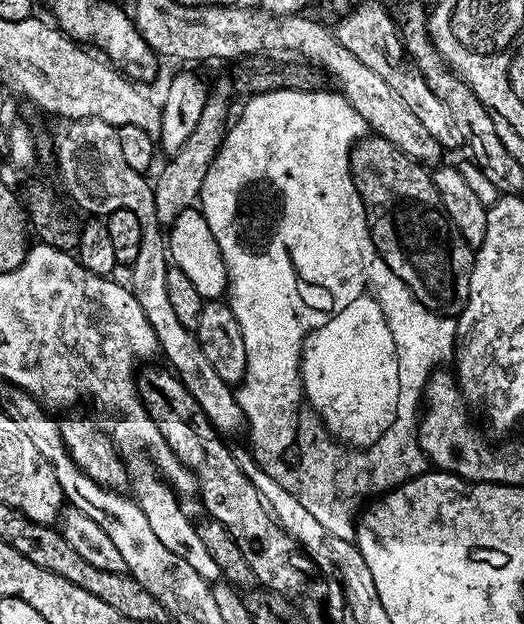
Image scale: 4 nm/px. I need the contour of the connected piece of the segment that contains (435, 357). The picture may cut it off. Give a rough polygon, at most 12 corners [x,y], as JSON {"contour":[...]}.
{"contour":[[343,93],[249,96],[202,212],[250,452],[338,539],[430,462],[458,321],[374,247]]}

